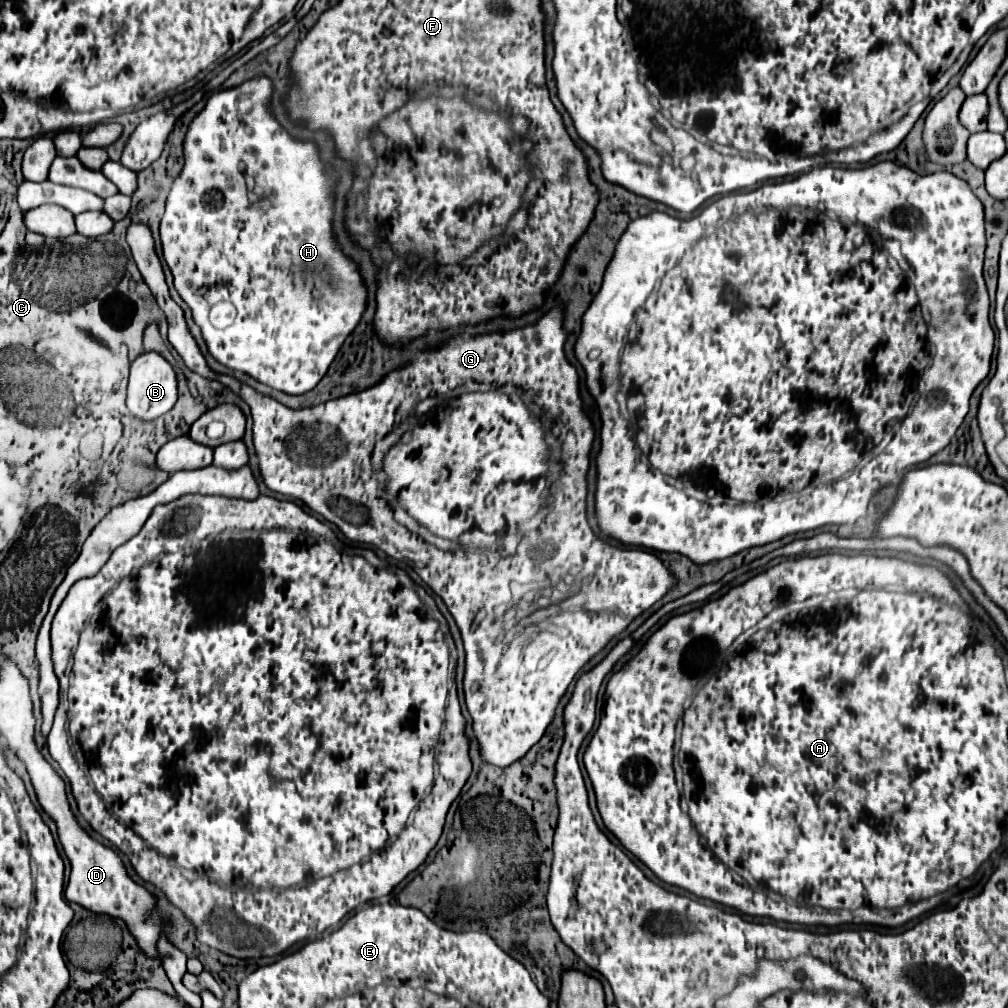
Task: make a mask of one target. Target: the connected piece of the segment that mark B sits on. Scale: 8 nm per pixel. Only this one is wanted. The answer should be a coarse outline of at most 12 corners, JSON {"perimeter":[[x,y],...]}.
{"perimeter":[[158,352],[130,366],[128,410],[144,420],[178,400],[174,368]]}

